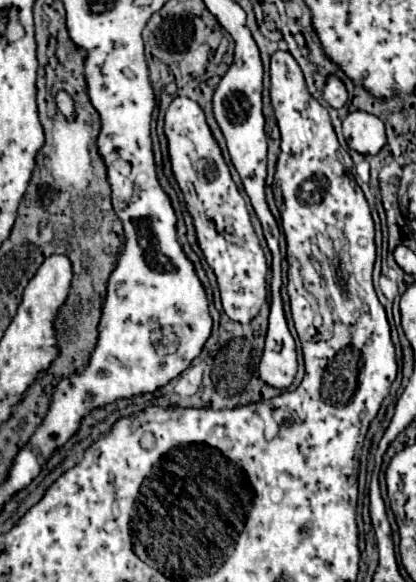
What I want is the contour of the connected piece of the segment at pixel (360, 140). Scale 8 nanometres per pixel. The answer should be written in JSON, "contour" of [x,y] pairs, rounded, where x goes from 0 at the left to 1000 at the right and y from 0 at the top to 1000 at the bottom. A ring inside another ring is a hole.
{"contour":[[[844,192],[825,203],[825,234],[844,258],[882,268],[906,265],[925,247],[925,213],[882,192]]]}

